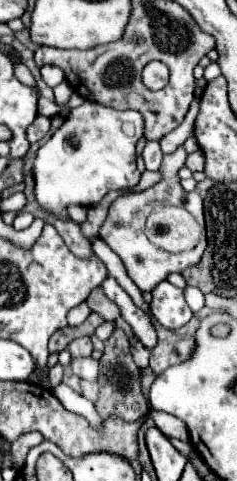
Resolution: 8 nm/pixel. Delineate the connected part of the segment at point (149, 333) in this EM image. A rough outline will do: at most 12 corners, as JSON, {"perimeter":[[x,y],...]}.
{"perimeter":[[112,276],[102,282],[106,296],[118,304],[120,316],[136,338],[156,346],[150,316],[116,284]]}

